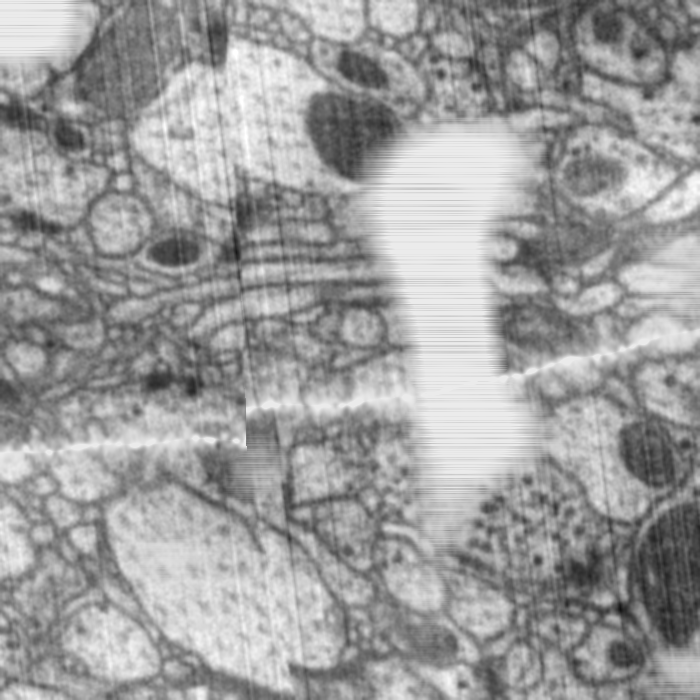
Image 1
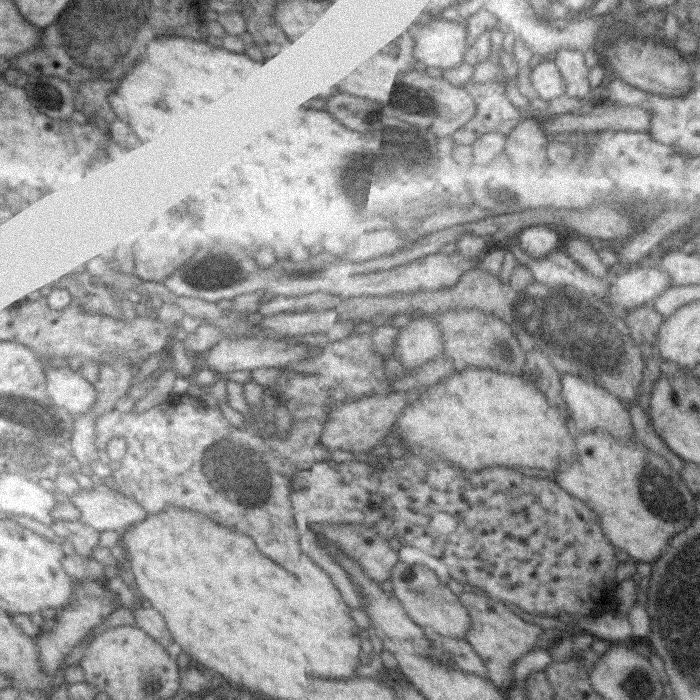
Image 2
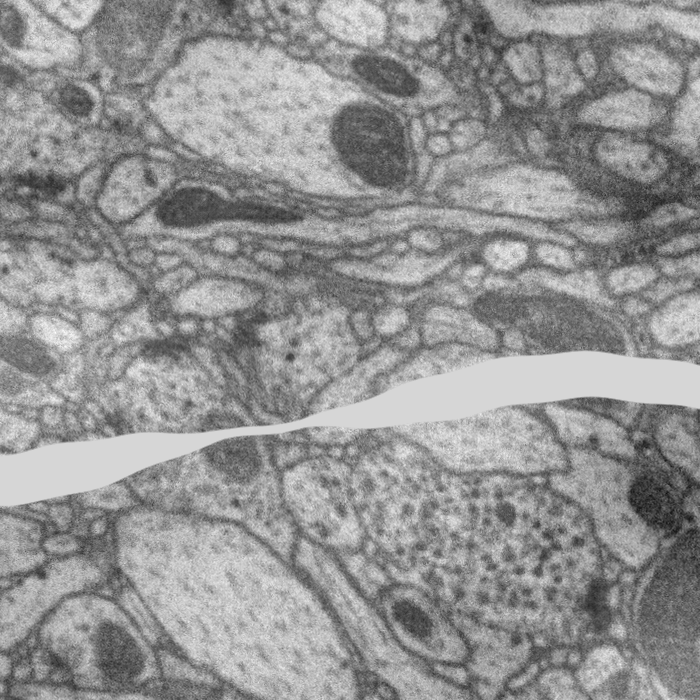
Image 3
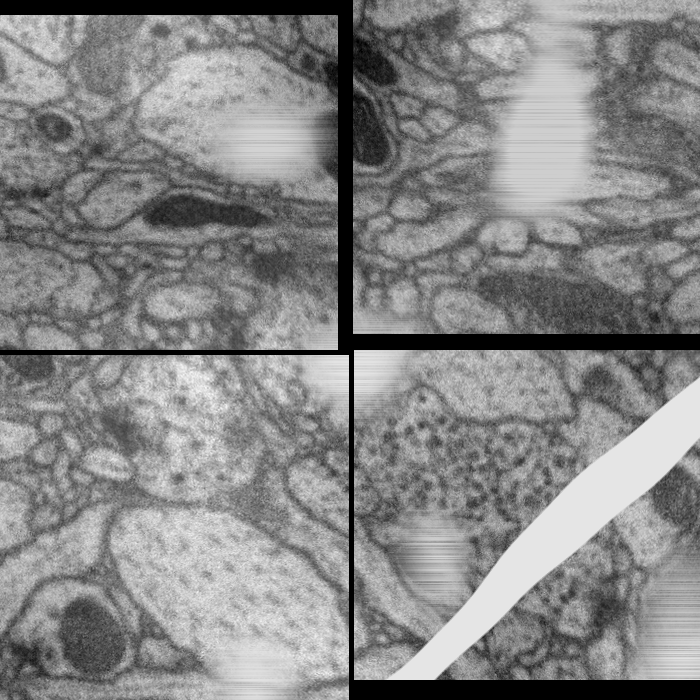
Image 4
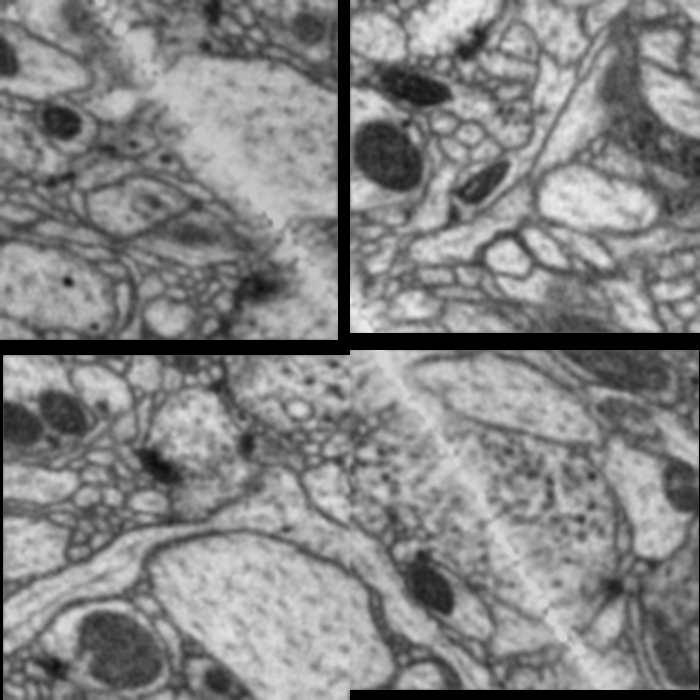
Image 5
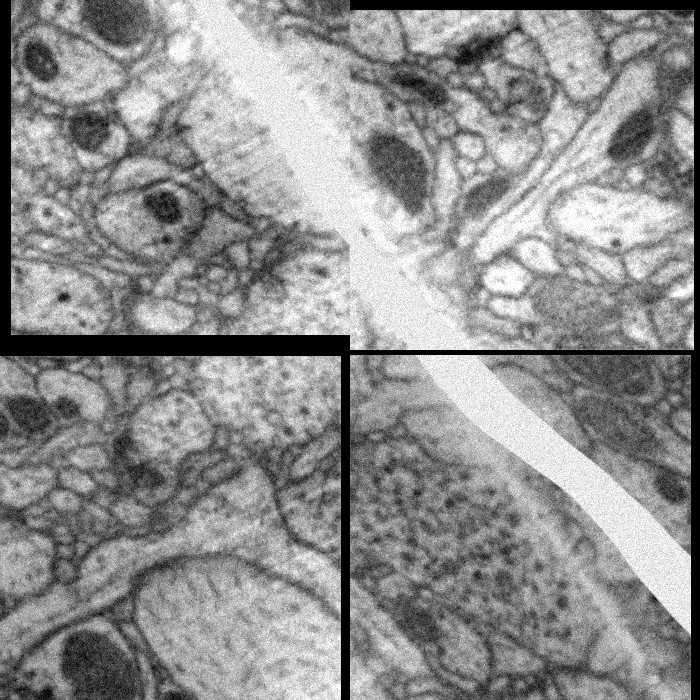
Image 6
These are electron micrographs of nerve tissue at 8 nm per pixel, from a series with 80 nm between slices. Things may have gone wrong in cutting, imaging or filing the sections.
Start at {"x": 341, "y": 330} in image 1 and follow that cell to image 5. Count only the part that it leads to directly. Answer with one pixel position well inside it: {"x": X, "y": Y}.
{"x": 417, "y": 304}

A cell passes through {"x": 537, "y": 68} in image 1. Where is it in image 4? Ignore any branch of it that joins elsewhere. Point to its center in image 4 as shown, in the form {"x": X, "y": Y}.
{"x": 501, "y": 48}

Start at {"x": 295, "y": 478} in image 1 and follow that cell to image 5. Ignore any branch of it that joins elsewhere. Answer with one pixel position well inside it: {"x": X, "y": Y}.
{"x": 332, "y": 485}

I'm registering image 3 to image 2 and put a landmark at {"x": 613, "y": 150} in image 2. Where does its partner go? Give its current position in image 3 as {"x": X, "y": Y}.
{"x": 604, "y": 149}

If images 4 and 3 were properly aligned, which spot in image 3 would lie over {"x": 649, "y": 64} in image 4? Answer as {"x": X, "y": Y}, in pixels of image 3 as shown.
{"x": 625, "y": 76}

